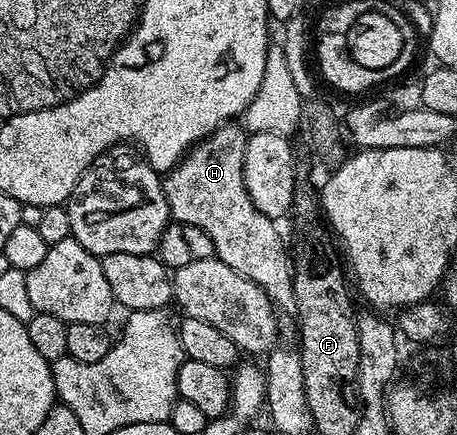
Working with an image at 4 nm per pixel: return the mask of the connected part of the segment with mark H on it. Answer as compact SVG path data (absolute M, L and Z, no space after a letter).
M231 121L217 127L206 139L195 143L172 170L165 172L162 179L164 197L173 222L187 223L208 233L216 258L224 261L228 269L240 273L240 277L256 281L283 316L293 316L296 293L292 255L282 244L279 224L264 217L264 213L252 205L252 197L248 197L244 185L244 151L248 135L238 125Z

